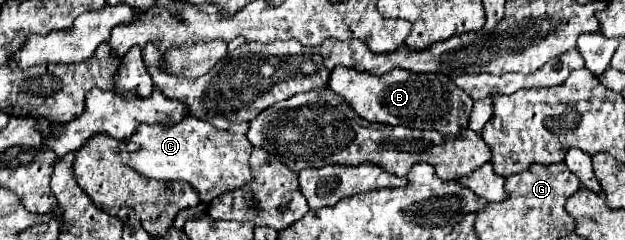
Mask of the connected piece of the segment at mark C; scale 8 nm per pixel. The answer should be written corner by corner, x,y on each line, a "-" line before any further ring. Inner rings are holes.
188,114
182,122
172,126
138,126
130,140
126,140
136,144
138,150
122,150
120,156
122,162
126,162
126,166
132,166
132,170
138,170
138,174
146,178
184,180
198,192
200,202
208,204
212,198
250,182
252,174
248,158
252,152
252,144
246,138
246,130
248,122
234,124
228,130
216,130
208,122

